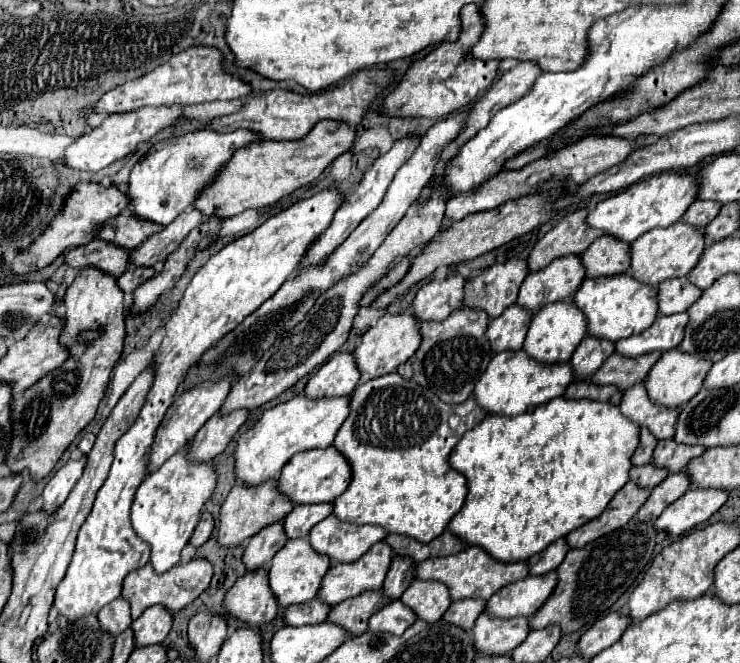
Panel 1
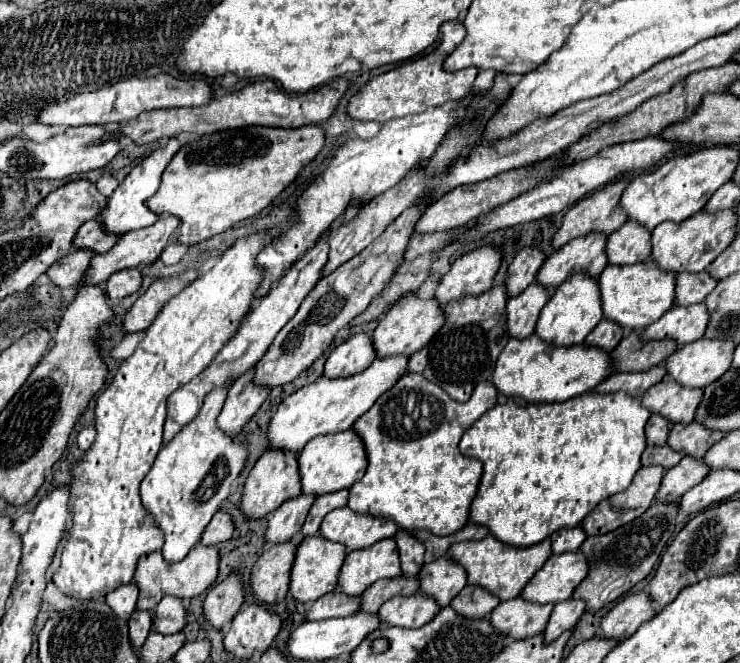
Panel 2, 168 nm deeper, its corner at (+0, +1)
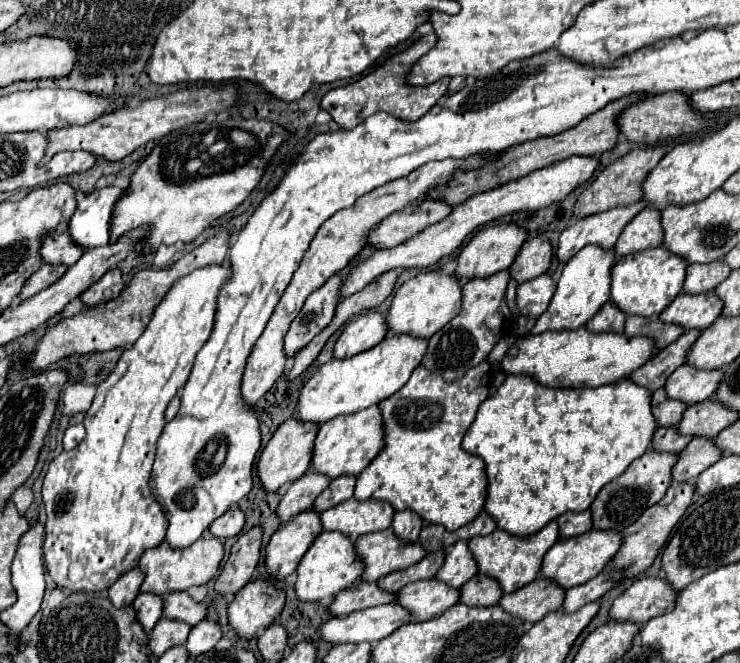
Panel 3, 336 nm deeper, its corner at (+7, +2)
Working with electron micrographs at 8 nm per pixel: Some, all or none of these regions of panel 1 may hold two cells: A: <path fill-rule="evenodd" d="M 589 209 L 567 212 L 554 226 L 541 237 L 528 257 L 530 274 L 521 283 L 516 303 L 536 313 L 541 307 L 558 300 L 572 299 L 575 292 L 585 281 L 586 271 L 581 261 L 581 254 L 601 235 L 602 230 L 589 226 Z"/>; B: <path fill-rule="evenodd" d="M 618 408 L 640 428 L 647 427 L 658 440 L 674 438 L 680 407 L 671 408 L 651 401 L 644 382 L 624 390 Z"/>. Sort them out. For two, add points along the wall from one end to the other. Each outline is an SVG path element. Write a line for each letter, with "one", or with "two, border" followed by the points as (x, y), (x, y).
A: two, border (580, 255), (576, 252), (560, 255), (543, 267), (530, 272)
B: one

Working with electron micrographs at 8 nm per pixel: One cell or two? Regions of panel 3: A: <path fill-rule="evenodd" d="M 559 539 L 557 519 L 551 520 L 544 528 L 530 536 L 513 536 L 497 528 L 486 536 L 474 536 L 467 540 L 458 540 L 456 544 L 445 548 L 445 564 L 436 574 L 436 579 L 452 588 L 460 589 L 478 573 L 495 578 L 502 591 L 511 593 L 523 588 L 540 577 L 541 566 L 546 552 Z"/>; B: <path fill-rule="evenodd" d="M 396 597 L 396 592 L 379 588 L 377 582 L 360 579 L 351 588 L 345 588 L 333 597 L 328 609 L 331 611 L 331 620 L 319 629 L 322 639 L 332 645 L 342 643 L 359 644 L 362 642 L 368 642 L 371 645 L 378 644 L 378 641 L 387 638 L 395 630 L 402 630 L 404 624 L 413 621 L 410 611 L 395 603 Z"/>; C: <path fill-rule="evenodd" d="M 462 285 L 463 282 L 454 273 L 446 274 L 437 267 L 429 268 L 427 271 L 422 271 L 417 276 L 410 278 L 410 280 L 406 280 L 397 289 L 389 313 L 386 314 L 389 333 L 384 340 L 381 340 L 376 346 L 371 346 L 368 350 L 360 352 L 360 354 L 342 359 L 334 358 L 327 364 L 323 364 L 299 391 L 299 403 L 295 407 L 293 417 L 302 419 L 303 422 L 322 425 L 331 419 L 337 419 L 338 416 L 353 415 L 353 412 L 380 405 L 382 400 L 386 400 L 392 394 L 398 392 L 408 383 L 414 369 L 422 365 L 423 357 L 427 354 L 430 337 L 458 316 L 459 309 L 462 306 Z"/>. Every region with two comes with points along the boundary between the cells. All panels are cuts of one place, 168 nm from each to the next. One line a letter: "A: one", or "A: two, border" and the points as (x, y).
A: two, border (468, 541), (467, 546), (476, 561), (479, 572)
B: two, border (394, 603), (371, 605), (364, 609), (352, 611), (348, 615), (332, 616)
C: two, border (389, 333), (411, 334), (419, 338), (428, 339)

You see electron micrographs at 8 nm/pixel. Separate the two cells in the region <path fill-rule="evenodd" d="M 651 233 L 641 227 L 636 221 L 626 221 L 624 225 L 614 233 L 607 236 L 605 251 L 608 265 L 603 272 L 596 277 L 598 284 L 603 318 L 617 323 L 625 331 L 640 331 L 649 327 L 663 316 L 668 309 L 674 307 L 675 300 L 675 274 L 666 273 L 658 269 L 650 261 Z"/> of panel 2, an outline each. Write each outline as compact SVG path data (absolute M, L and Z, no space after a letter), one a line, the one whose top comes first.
M626 221L620 229L617 229L617 231L607 236L605 251L608 264L625 266L648 260L650 258L651 248L650 238L650 231L641 227L639 223L636 223L636 221Z
M649 259L633 265L608 264L596 277L603 318L617 323L625 331L640 331L649 327L674 307L675 274L658 269Z

